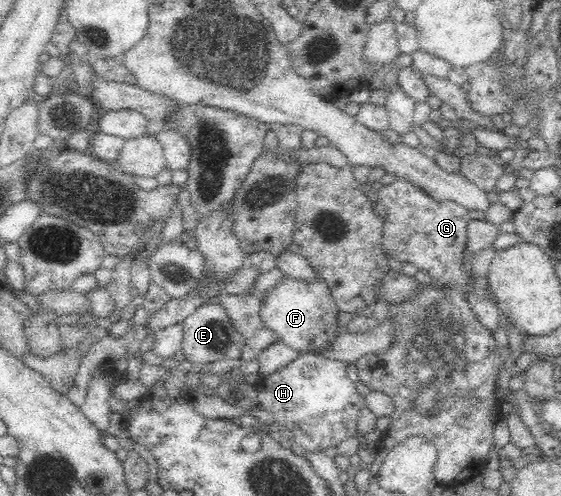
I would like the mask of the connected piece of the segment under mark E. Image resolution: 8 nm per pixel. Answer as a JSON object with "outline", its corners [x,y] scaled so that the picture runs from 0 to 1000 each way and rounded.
{"outline":[[[362,609],[349,625],[328,643],[326,688],[323,708],[330,714],[330,726],[353,736],[365,736],[378,728],[396,724],[428,724],[435,698],[433,677],[415,659],[415,649],[405,637],[398,613],[390,609]]]}

